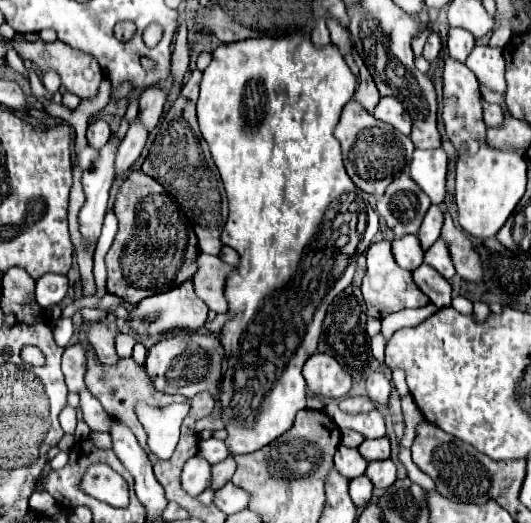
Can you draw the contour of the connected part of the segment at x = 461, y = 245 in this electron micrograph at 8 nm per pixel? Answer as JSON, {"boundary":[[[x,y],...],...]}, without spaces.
{"boundary":[[[448,212],[444,214],[442,238],[448,240],[448,248],[450,248],[450,256],[452,256],[456,274],[466,282],[482,284],[484,282],[484,270],[482,270],[480,254],[476,252],[476,248],[468,240],[468,236],[460,228],[454,226]]]}

